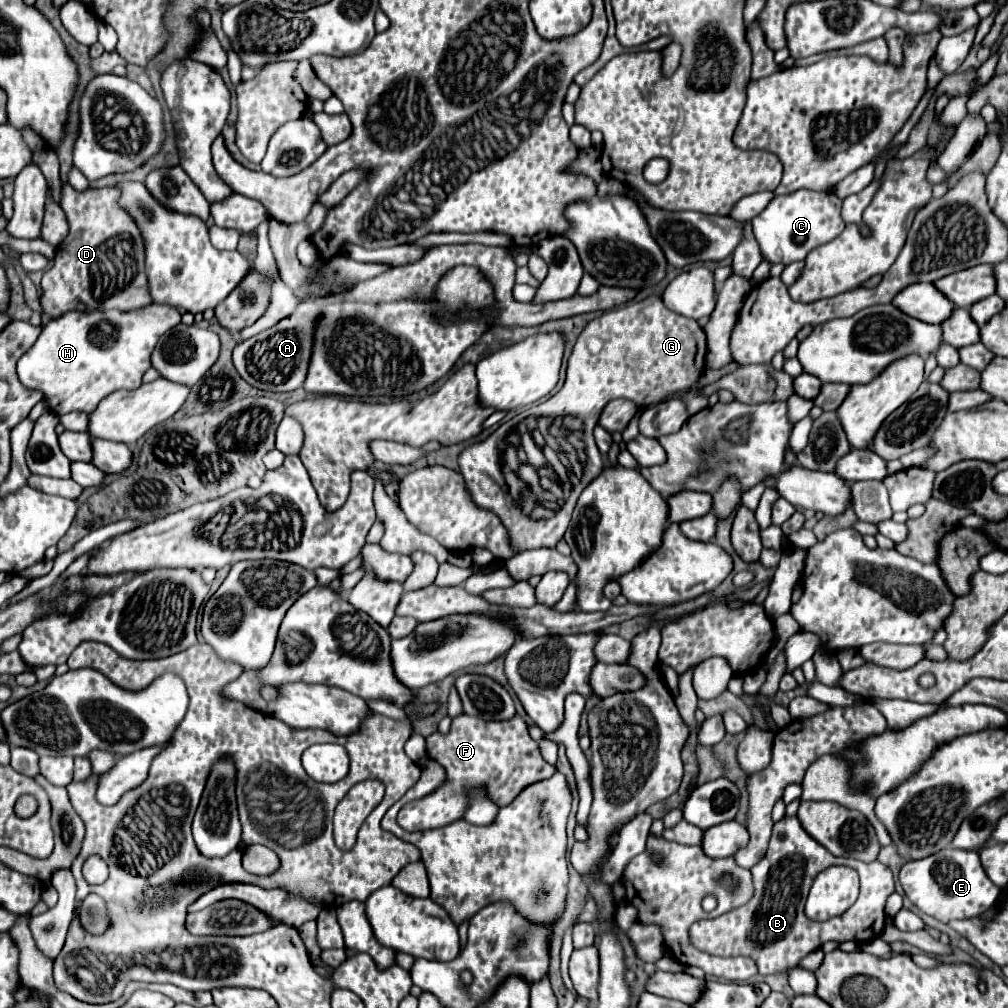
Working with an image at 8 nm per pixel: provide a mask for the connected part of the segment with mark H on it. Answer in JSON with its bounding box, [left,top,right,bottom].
[19,303,179,415]

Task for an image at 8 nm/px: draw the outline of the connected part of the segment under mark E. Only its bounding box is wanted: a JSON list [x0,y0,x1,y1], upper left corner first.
[899,847,1001,923]

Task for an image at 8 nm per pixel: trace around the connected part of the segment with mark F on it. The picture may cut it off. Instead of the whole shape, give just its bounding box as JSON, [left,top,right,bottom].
[397,715,555,831]

